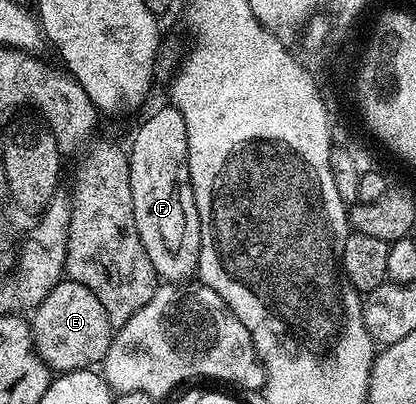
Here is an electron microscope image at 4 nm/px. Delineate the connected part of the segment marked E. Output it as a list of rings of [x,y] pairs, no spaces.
[[[69,279],[58,281],[56,287],[48,291],[48,295],[32,310],[29,323],[30,332],[34,334],[34,349],[44,364],[58,375],[101,366],[116,332],[100,299],[96,299],[84,283]]]

